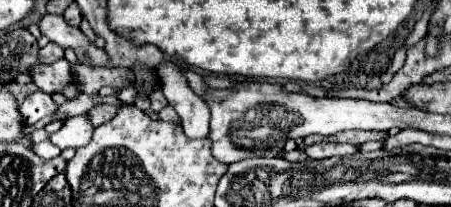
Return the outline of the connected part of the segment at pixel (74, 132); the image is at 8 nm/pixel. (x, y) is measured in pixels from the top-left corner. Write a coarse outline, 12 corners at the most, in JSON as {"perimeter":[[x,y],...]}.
{"perimeter":[[77,115],[49,135],[59,147],[83,147],[91,141],[89,115]]}

